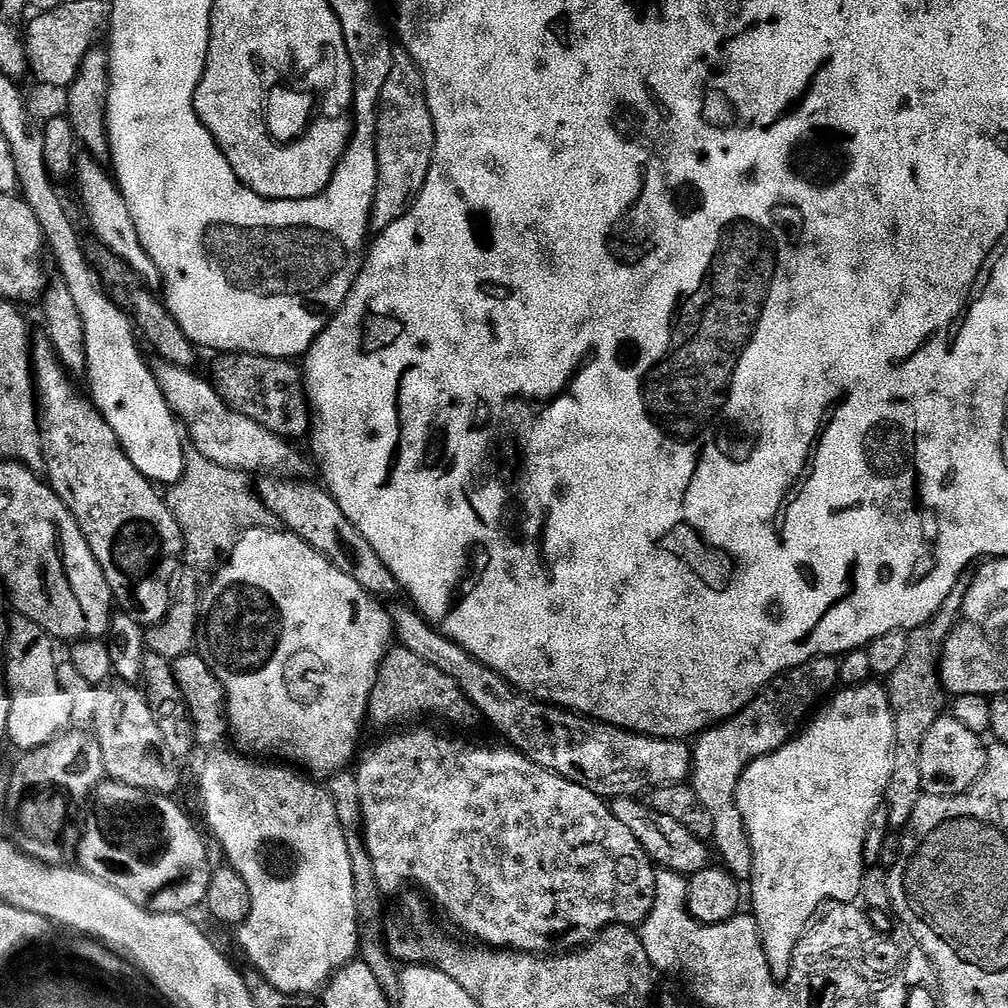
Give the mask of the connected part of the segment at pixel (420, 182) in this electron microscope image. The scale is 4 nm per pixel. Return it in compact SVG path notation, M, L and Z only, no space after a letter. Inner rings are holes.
M403 46L393 47L390 75L380 91L380 110L376 113L378 182L368 219L373 233L379 234L394 226L398 218L411 210L430 174L435 152L436 121L430 114L422 70Z

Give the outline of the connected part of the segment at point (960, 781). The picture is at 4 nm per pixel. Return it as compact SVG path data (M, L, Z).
M945 714L930 726L926 738L922 738L922 750L918 754L918 770L922 770L922 793L926 796L957 796L988 768L988 748L974 730L966 730L951 714Z

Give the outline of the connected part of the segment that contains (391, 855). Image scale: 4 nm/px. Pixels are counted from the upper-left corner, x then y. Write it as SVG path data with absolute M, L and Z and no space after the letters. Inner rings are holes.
M408 726L385 735L388 736L385 740L378 741L364 757L359 757L360 765L358 760L354 768L358 778L358 794L362 798L364 841L366 850L370 850L370 862L374 862L374 878L378 878L381 892L399 893L409 886L415 886L437 909L440 907L448 915L449 922L458 931L469 936L465 936L469 941L513 952L535 952L537 956L574 952L591 942L611 924L639 926L644 923L654 906L658 868L644 853L638 838L634 838L634 834L630 834L630 830L626 830L626 826L622 826L622 822L614 818L605 797L586 790L586 786L578 786L578 782L570 782L538 766L538 762L530 762L530 758L511 746L487 748L484 744L471 744L460 736L439 736L432 728L412 727L416 726Z

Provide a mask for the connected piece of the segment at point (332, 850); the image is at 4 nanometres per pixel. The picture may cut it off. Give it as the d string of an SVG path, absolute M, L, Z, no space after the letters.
M220 748L207 755L209 757L202 770L200 792L204 804L204 814L213 836L229 859L227 860L229 865L242 874L242 878L246 879L246 884L250 887L251 910L246 922L242 922L235 929L236 944L244 951L245 958L252 963L251 967L259 972L265 980L269 980L278 990L288 992L291 996L319 993L339 968L345 968L347 964L353 963L357 959L360 950L358 906L354 902L354 870L350 866L350 850L346 850L344 831L338 822L338 810L334 810L334 802L330 798L327 787L320 785L319 788L318 785L303 780L296 771L290 769L293 767L282 765L288 767L284 768L274 764L264 764L254 761L257 759L247 755L244 755L245 757L238 756L234 752L225 750Z

